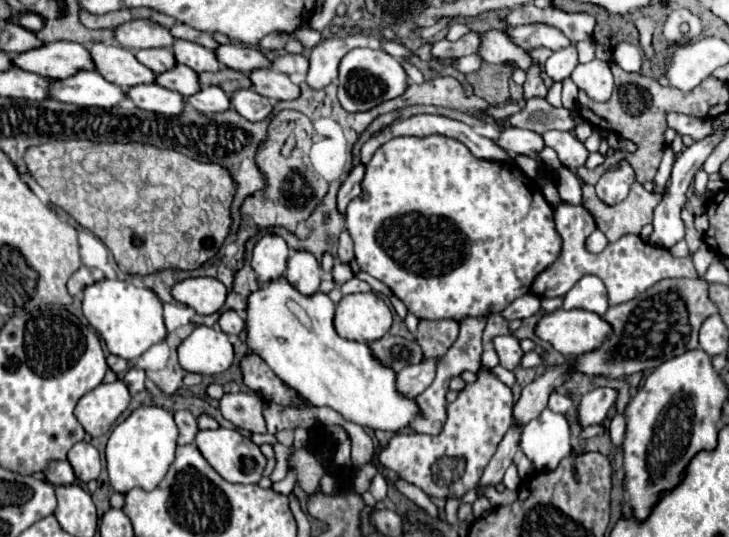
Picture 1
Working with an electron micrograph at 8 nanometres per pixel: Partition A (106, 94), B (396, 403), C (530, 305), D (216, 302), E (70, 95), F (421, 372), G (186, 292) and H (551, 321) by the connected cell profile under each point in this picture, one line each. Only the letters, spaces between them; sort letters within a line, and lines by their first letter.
A E
B
C
D G
F
H

